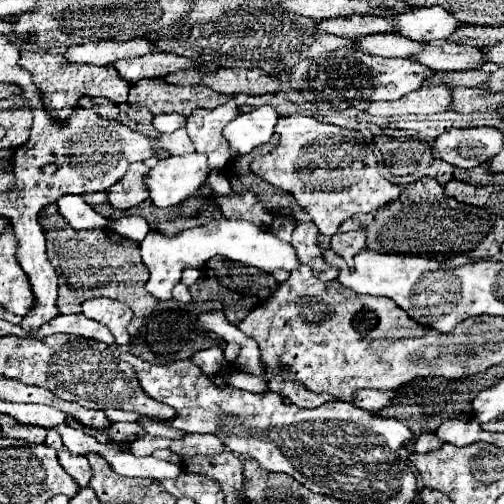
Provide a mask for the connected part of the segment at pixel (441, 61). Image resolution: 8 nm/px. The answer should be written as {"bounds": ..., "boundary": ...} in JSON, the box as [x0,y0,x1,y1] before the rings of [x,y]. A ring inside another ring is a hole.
{"bounds":[414,42,486,72],"boundary":[[[436,42],[434,48],[430,46],[420,54],[416,54],[414,58],[436,72],[480,70],[486,64],[482,48],[454,44],[454,42]]]}

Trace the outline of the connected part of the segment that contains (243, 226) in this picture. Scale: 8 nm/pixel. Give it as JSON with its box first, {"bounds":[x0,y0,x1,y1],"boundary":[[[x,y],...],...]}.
{"bounds":[110,216,300,300],"boundary":[[[130,216],[130,218],[120,218],[120,220],[110,220],[110,228],[116,230],[116,234],[136,240],[136,242],[140,242],[148,234],[140,242],[140,252],[142,252],[144,266],[148,268],[148,274],[150,274],[150,278],[146,282],[146,290],[158,300],[172,298],[172,288],[174,288],[174,284],[180,282],[180,272],[184,268],[188,268],[188,266],[202,268],[212,256],[224,256],[228,260],[234,260],[234,262],[240,262],[246,266],[256,266],[262,272],[272,272],[276,268],[290,272],[300,266],[292,244],[280,242],[280,238],[274,236],[282,230],[280,222],[270,224],[268,232],[266,232],[264,228],[260,230],[260,226],[250,224],[248,220],[230,220],[230,218],[220,216],[220,218],[210,218],[206,224],[188,228],[180,234],[164,236],[164,234],[154,234],[154,230],[148,228],[148,222],[144,218]]]}

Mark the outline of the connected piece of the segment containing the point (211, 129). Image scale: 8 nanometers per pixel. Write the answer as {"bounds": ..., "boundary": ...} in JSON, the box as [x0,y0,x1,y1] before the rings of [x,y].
{"bounds":[186,100,238,168],"boundary":[[[234,100],[212,110],[196,108],[196,112],[188,116],[188,124],[186,124],[188,136],[194,142],[196,152],[204,152],[208,156],[210,168],[224,166],[228,162],[230,144],[228,140],[224,140],[222,130],[236,116],[238,116],[238,106]]]}

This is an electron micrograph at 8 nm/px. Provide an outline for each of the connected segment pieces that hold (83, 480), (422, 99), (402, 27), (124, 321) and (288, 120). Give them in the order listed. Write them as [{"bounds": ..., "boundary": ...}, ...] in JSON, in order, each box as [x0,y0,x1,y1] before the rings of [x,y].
[{"bounds":[58,448,92,486],"boundary":[[[62,448],[62,450],[58,450],[58,460],[60,460],[62,468],[78,482],[78,486],[88,486],[88,482],[92,478],[92,468],[90,468],[86,456],[72,456],[72,452]]]},{"bounds":[366,84,452,116],"boundary":[[[440,84],[440,86],[424,86],[396,102],[370,102],[366,112],[378,114],[378,116],[392,116],[392,114],[430,116],[430,114],[448,110],[450,104],[452,104],[452,90]]]},{"bounds":[394,6,464,42],"boundary":[[[430,6],[394,16],[394,26],[398,34],[406,38],[432,42],[452,36],[464,24],[456,24],[456,18],[450,12],[444,12],[444,8]]]},{"bounds":[82,298,132,344],"boundary":[[[96,298],[96,300],[86,300],[82,304],[82,314],[86,314],[92,320],[98,320],[110,328],[110,332],[116,338],[116,344],[128,344],[130,336],[126,332],[130,320],[132,320],[132,310],[128,304],[112,298]]]},{"bounds":[250,114,402,236],"boundary":[[[292,114],[282,118],[276,124],[276,132],[280,134],[280,144],[266,156],[256,158],[250,168],[254,174],[266,178],[274,188],[282,188],[294,194],[298,204],[312,216],[312,222],[318,226],[318,230],[324,236],[336,234],[340,222],[344,222],[346,218],[360,212],[376,212],[388,206],[392,200],[400,198],[402,186],[392,184],[390,180],[380,176],[376,154],[360,130],[342,128],[336,124],[324,124],[324,122],[318,122],[314,116]]]}]

